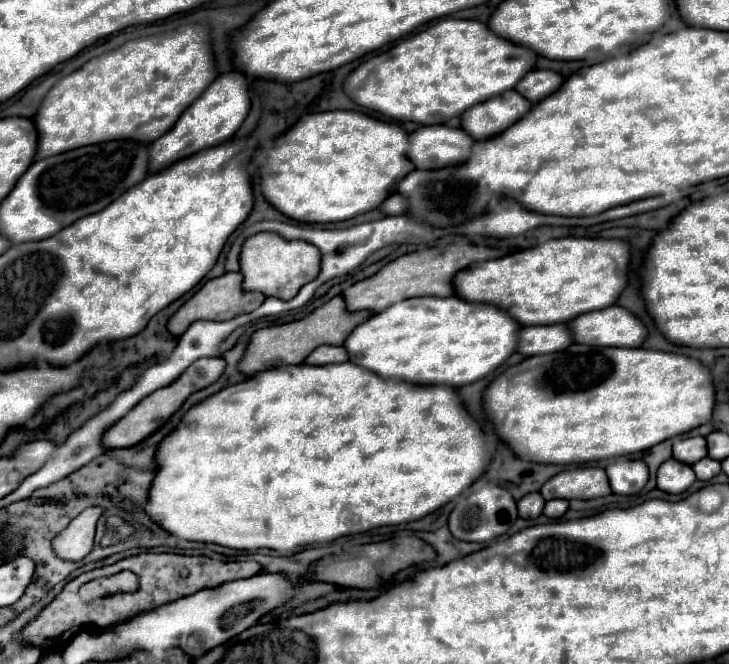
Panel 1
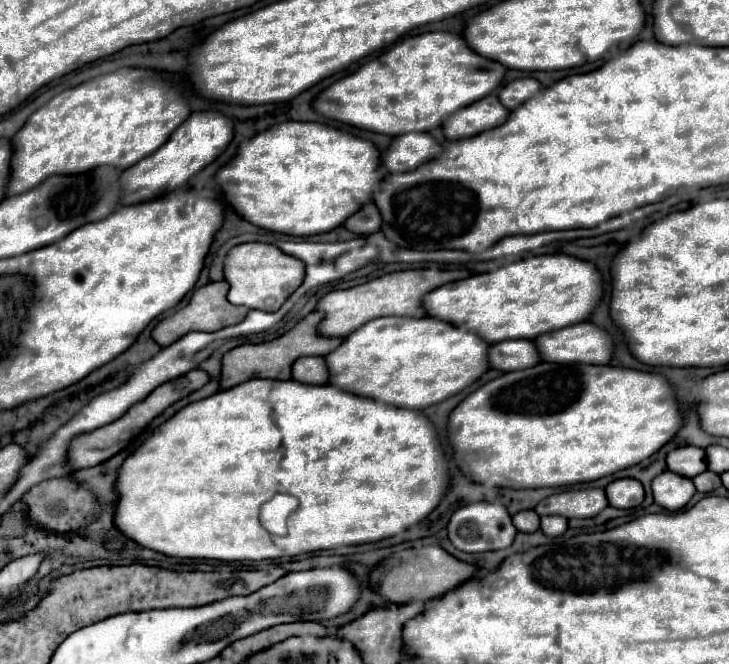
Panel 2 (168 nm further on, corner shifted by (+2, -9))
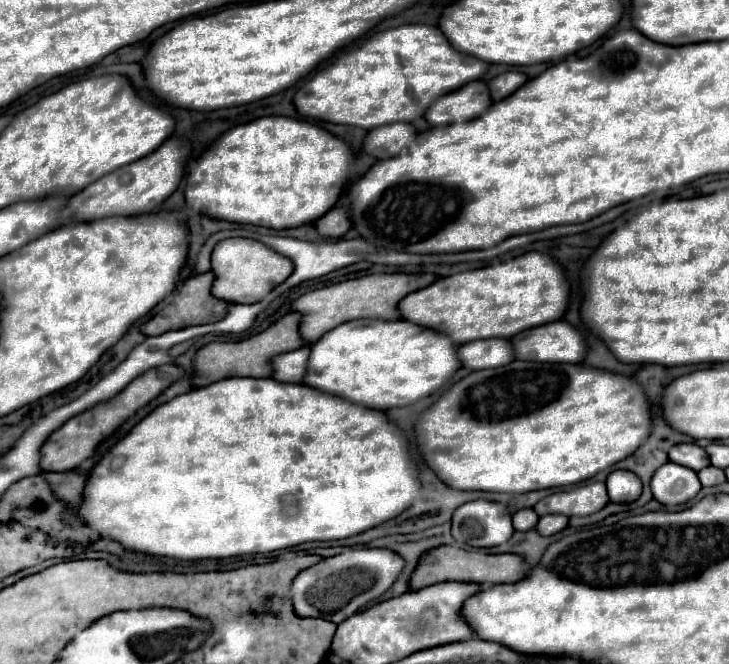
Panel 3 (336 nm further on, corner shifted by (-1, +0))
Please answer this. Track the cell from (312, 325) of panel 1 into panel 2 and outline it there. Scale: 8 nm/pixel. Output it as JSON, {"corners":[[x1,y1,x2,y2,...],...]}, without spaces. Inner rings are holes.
{"corners":[[312,312,308,314,302,322,298,322,290,332,286,332,284,336,272,340,272,342,264,342,264,344,244,344,238,346,234,350,230,350,224,358,222,358,222,388,232,388,244,380,250,378,278,378,278,380,288,380,290,372,292,372,292,364,296,362,296,358,300,356,328,356,336,346,340,346,340,342,344,342,344,338,328,338,328,336,320,336,318,334,318,322,324,318,322,312]]}

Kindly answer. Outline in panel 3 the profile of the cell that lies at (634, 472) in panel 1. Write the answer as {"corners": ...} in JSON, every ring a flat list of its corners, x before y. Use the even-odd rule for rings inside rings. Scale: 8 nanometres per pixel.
{"corners":[[631,471,609,473,605,485,611,503,633,503,641,495,641,479]]}

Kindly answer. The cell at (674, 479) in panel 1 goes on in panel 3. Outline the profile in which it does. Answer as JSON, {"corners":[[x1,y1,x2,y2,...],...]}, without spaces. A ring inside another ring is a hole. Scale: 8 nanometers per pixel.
{"corners":[[675,463,661,465,651,479,651,493,663,505,679,505,693,499,701,489,697,473]]}

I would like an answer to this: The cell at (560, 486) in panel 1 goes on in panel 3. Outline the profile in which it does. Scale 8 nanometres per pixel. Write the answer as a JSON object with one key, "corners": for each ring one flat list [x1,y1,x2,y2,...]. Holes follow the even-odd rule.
{"corners":[[585,483,571,491,559,491,541,499,533,509,539,517,559,513,567,517,587,517,601,511,609,503,605,483]]}

